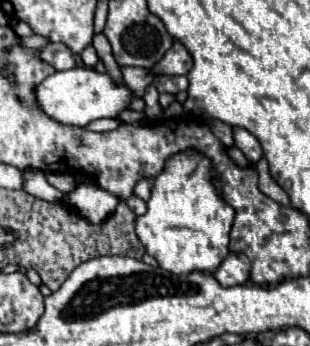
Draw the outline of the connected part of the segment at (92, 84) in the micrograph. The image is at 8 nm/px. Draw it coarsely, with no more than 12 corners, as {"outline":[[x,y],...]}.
{"outline":[[89,67],[35,87],[39,109],[85,127],[127,109],[131,89]]}

